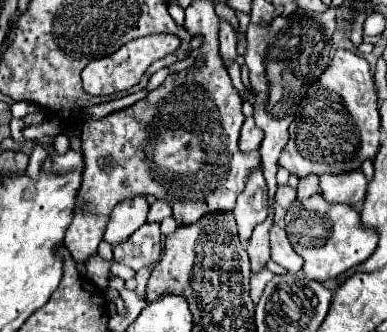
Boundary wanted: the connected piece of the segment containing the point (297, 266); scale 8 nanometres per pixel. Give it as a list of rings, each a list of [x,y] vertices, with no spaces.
[[[272,225],[272,229],[270,229],[270,243],[272,243],[272,259],[278,261],[278,265],[286,267],[292,273],[302,269],[302,259],[292,249],[292,245],[290,245],[290,241],[286,237],[286,231],[282,227]]]

